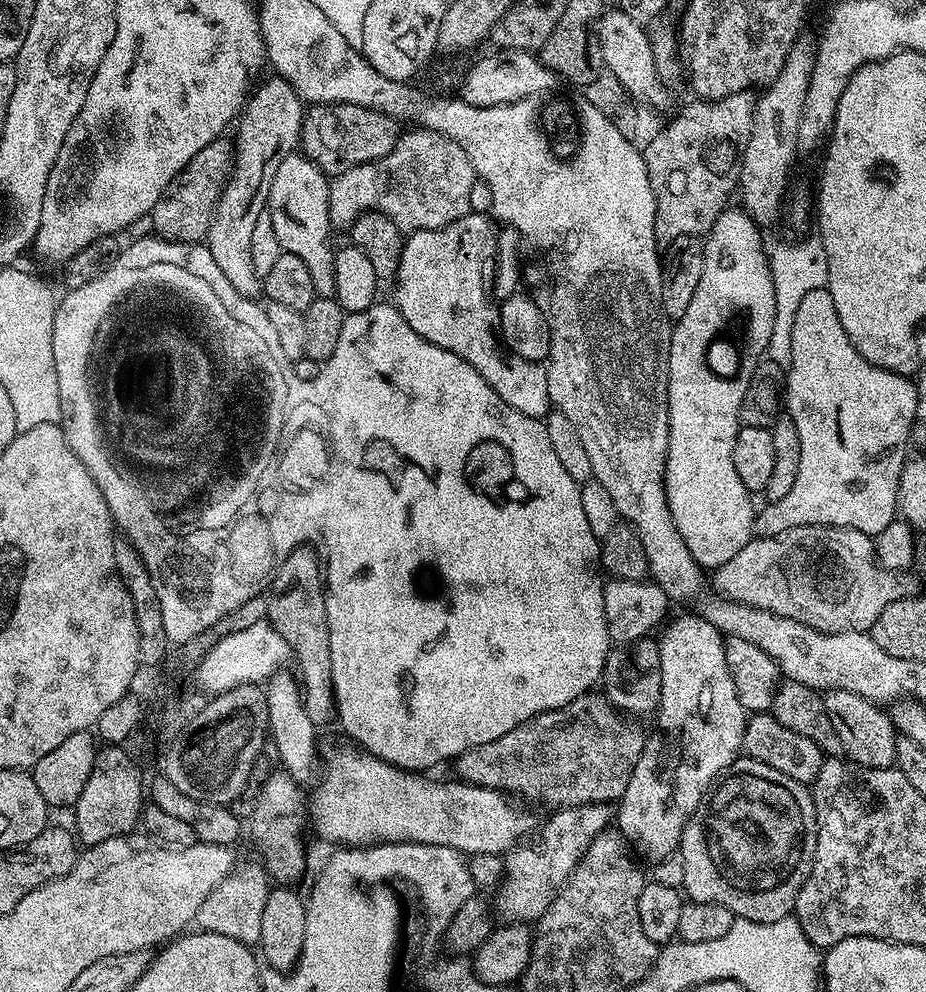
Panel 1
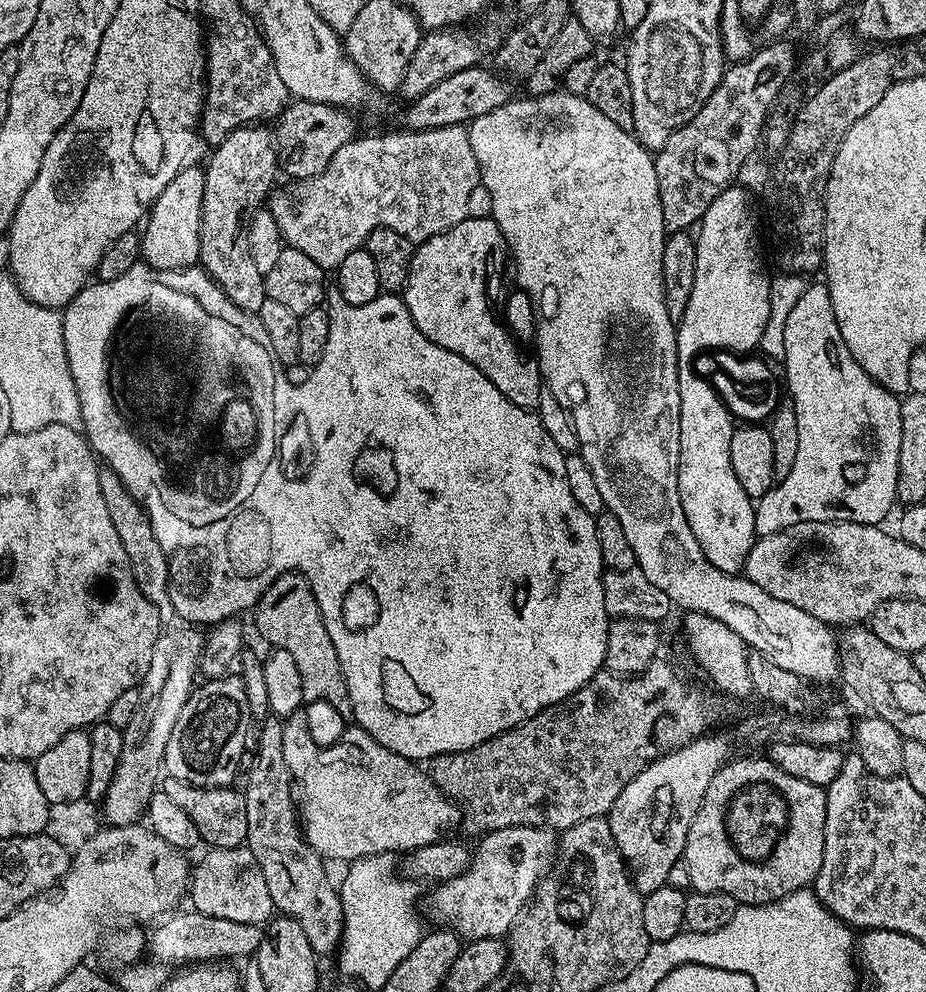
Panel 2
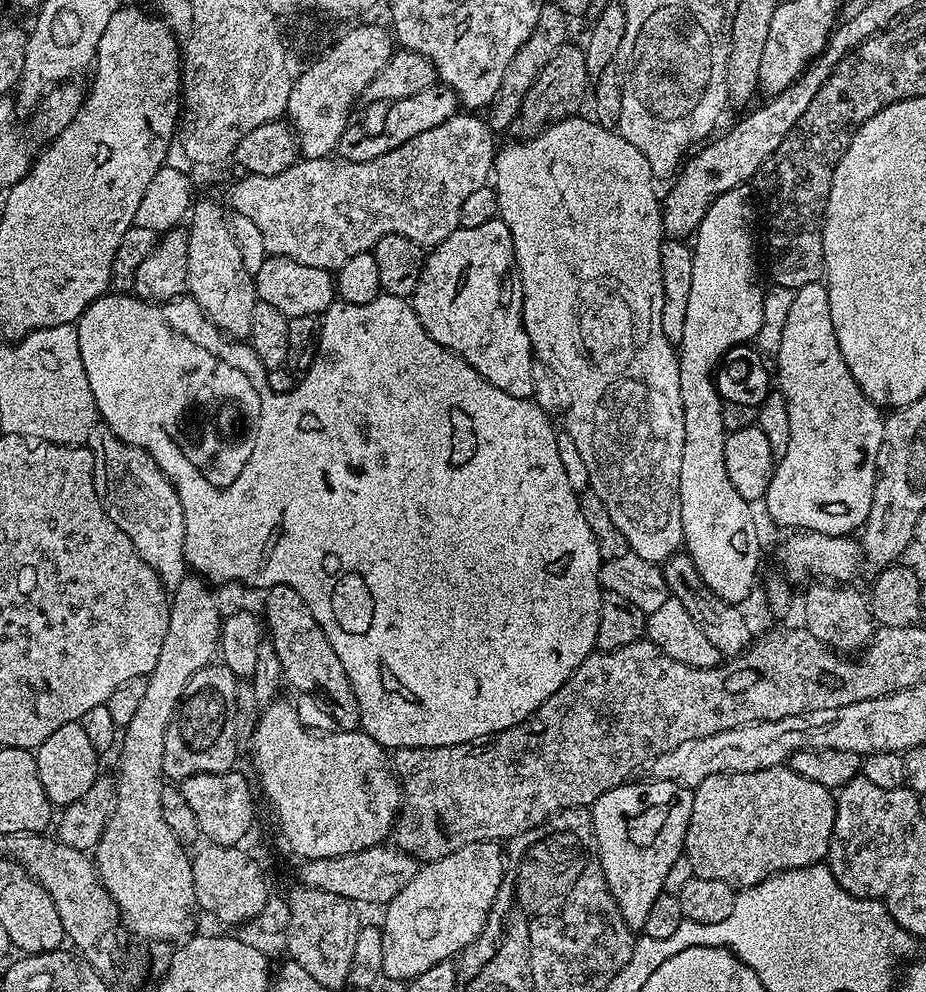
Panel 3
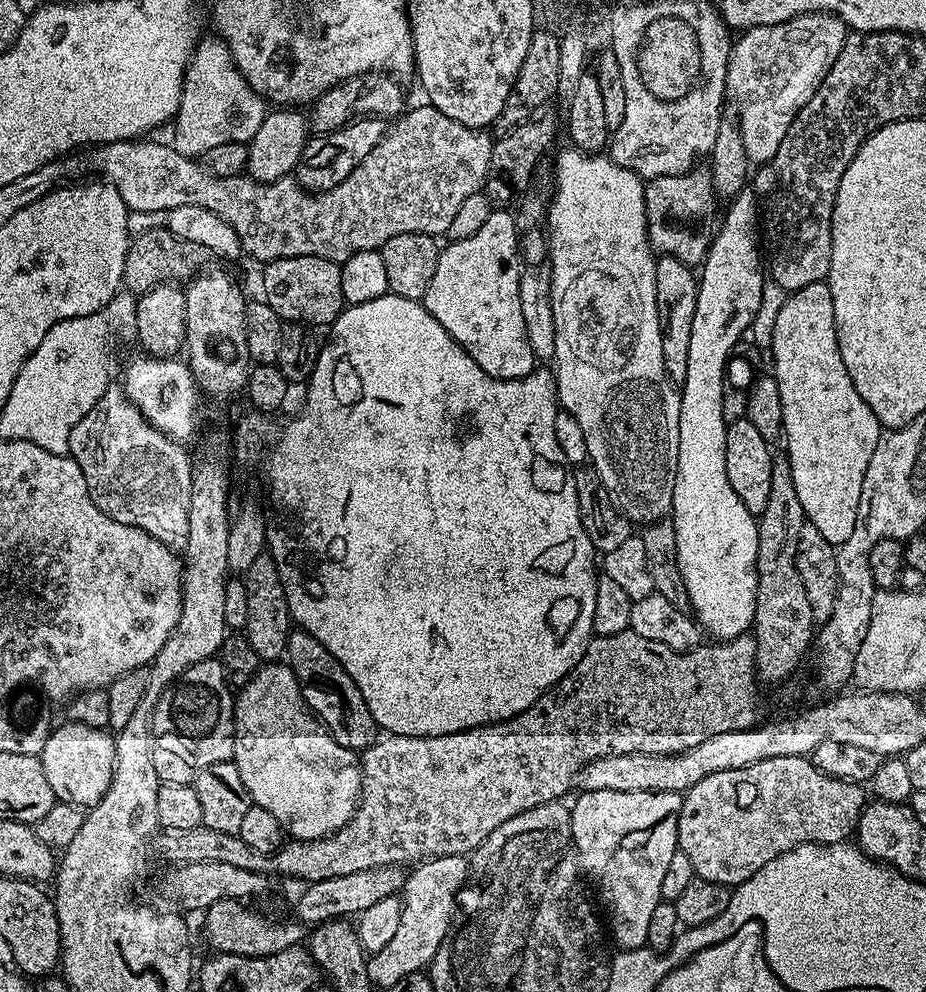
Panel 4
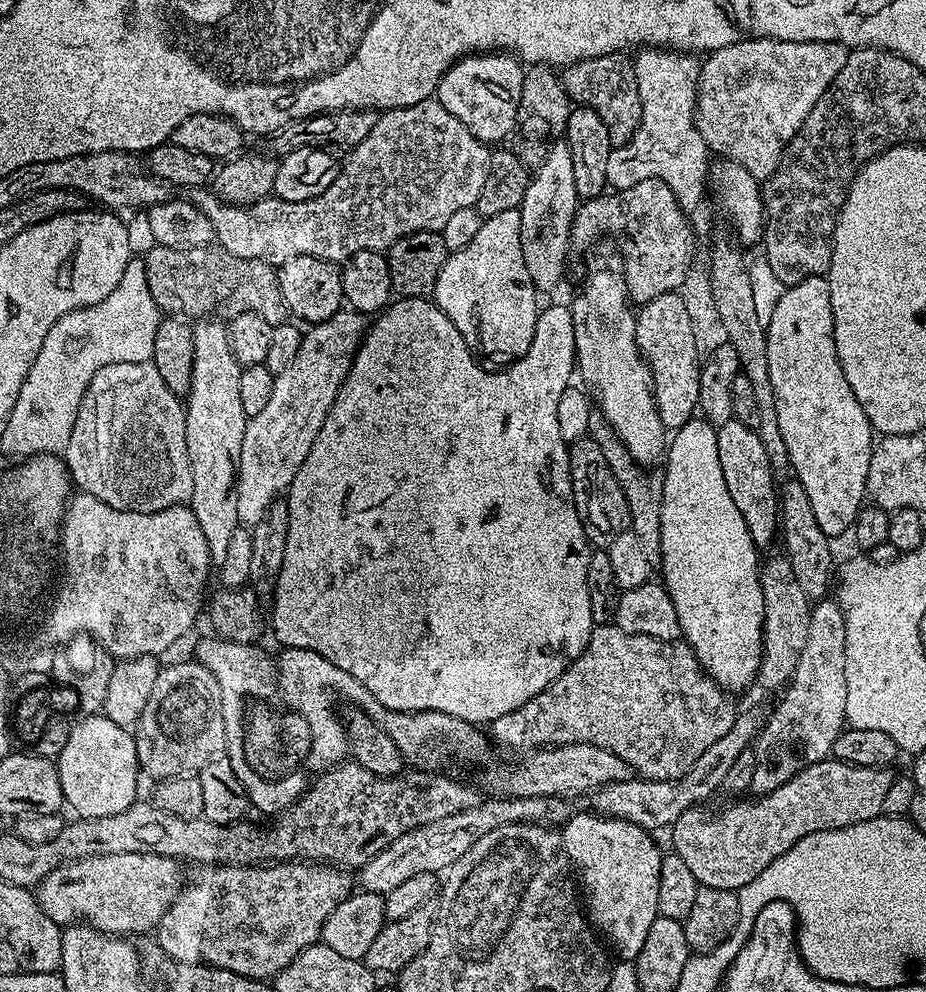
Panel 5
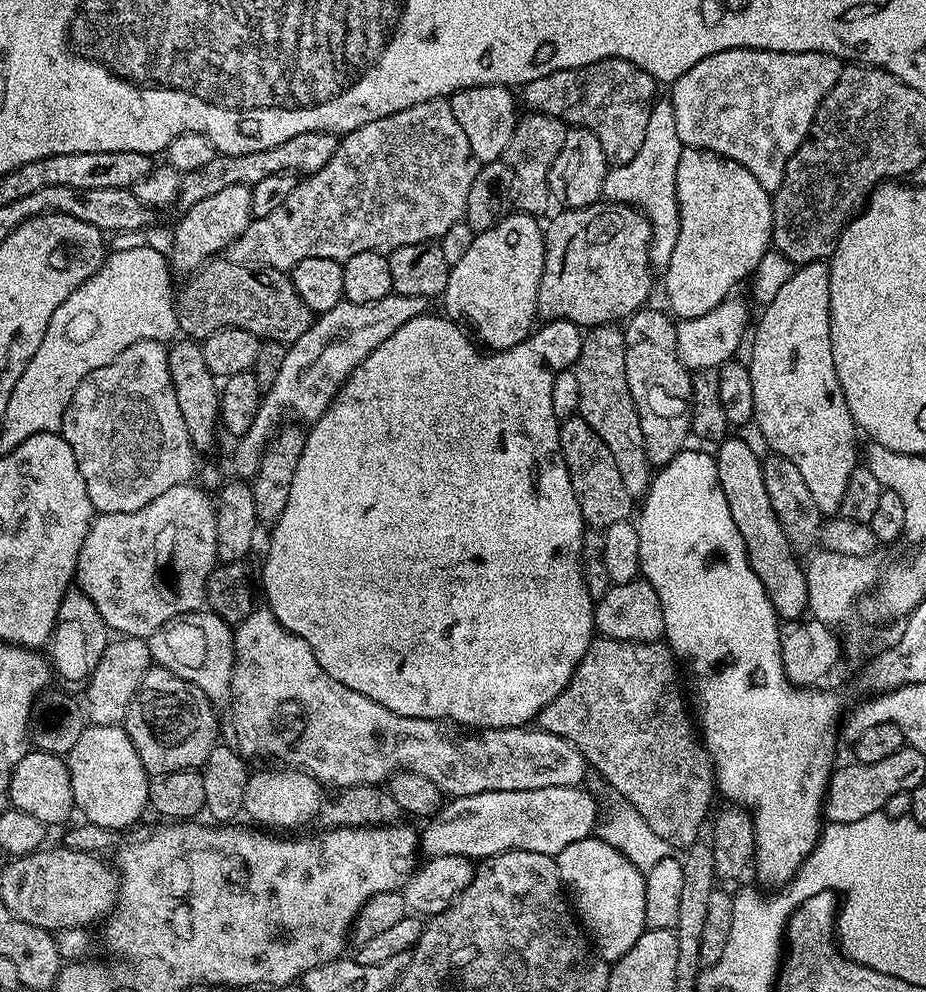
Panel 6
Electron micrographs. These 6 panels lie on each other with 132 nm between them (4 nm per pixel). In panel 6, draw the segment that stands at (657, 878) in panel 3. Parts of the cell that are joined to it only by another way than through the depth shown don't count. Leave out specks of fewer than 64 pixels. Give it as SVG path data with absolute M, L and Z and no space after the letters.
M595 835L570 842L566 850L557 854L556 865L560 883L566 889L571 907L592 947L604 960L620 960L646 930L645 873L633 866L614 846Z

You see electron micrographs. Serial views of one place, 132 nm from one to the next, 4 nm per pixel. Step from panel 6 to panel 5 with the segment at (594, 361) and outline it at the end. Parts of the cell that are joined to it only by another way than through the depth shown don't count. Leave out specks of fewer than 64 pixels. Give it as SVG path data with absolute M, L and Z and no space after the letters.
M599 414L590 418L588 436L602 446L602 454L606 454L606 462L610 462L610 470L614 470L614 478L618 478L618 486L622 486L622 494L626 494L628 507L628 522L630 530L638 534L638 542L644 551L646 562L656 570L660 566L662 554L662 490L664 489L664 474L660 470L645 470L637 464L636 459L626 450L626 446L616 437L616 431L608 421Z

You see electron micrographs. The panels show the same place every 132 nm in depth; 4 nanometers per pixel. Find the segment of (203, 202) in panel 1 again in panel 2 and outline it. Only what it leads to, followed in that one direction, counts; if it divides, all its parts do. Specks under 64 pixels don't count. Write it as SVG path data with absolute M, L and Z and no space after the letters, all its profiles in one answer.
M185 166L180 169L174 178L158 194L158 198L148 210L148 215L143 221L142 229L139 233L140 254L143 263L158 271L181 271L184 268L191 268L200 258L200 227L202 226L202 190L204 189L204 170L203 167L191 168Z

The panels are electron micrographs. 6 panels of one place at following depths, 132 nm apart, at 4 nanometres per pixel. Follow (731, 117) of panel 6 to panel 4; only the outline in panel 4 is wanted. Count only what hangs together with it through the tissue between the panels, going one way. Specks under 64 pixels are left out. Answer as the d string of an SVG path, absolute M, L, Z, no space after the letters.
M807 12L781 24L749 28L735 37L728 59L724 95L730 108L736 111L734 121L741 130L745 154L753 165L765 164L770 158L774 158L774 154L778 154L778 146L782 146L786 130L790 130L802 106L806 106L806 102L814 98L818 86L822 86L822 78L830 74L830 66L834 66L838 54L842 54L844 39L849 34L848 25L843 24L840 17L830 12Z

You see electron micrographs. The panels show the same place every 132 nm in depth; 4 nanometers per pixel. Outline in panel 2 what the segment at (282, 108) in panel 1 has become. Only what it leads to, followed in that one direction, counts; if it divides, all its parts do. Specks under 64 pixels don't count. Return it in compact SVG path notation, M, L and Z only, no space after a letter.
M249 126L231 132L224 141L211 149L212 157L208 164L203 165L204 189L202 190L202 226L200 227L200 258L199 263L205 272L216 281L234 306L244 312L259 313L264 295L264 273L254 266L254 258L250 258L248 245L248 222L256 209L269 199L273 191L272 183L278 176L276 145L271 131L264 126Z

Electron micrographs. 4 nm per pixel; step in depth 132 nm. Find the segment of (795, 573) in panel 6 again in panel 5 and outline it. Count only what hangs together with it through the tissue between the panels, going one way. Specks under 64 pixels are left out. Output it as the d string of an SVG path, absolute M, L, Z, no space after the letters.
M733 419L716 428L716 437L718 438L718 458L722 462L722 478L726 478L726 490L730 490L730 498L734 498L734 506L738 506L742 518L746 518L746 530L750 530L750 538L755 542L757 549L764 550L771 546L775 536L777 539L782 525L778 481L772 475L770 458L766 458L766 449L762 446L760 433L757 429Z

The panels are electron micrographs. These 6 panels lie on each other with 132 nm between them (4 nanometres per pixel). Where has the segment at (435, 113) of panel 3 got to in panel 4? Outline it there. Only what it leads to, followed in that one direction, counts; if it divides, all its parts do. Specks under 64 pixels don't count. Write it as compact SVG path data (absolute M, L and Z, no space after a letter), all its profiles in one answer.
M360 118L333 132L313 135L300 155L294 173L296 183L311 193L329 192L334 186L350 178L350 174L364 161L366 154L370 154L370 150L378 146L385 131L386 124L383 119Z

